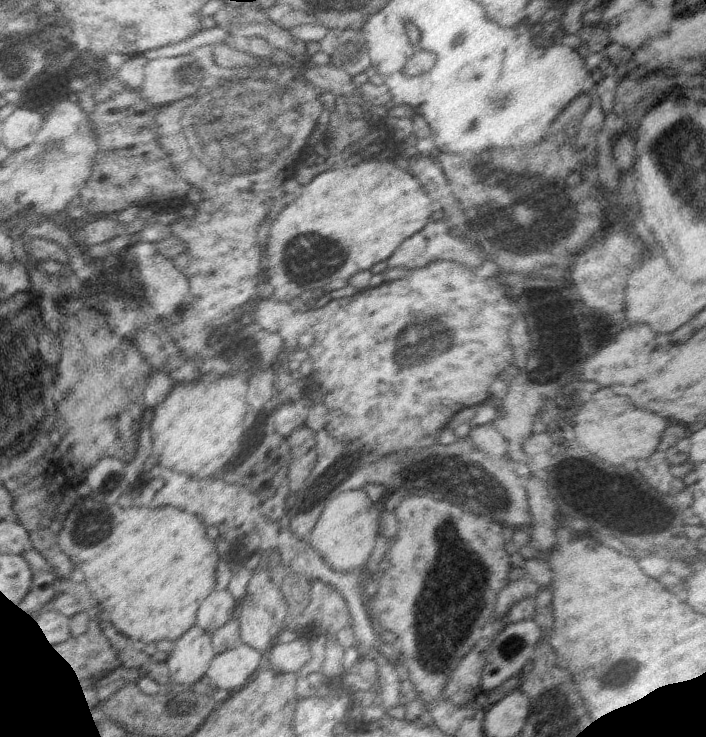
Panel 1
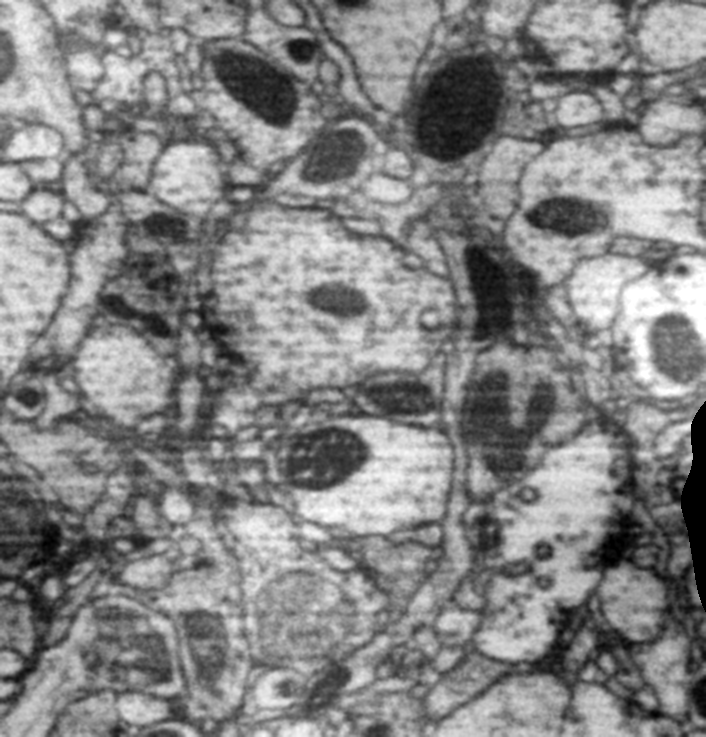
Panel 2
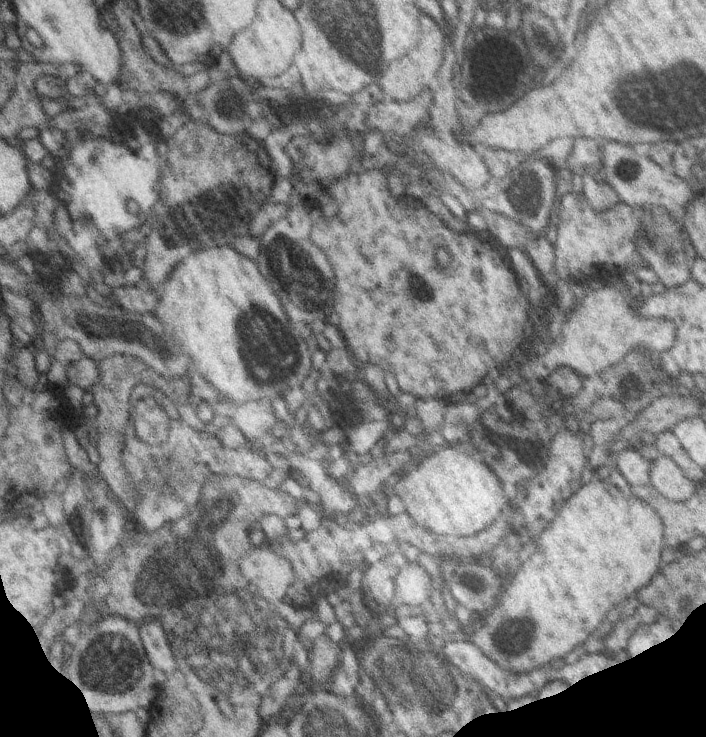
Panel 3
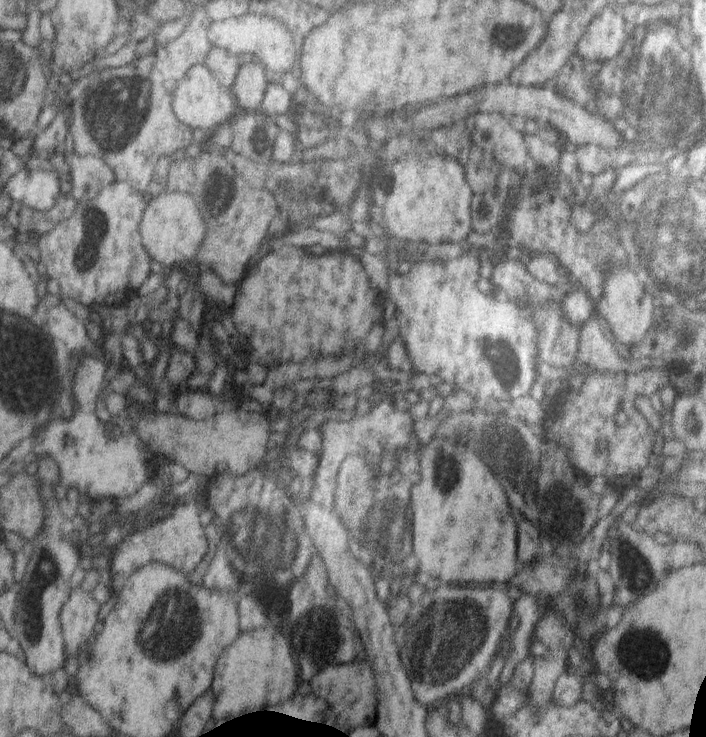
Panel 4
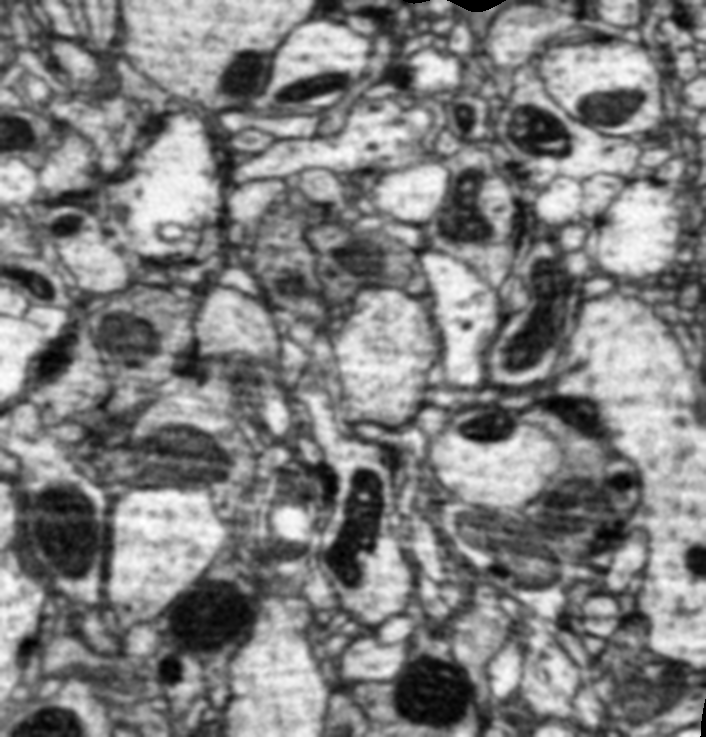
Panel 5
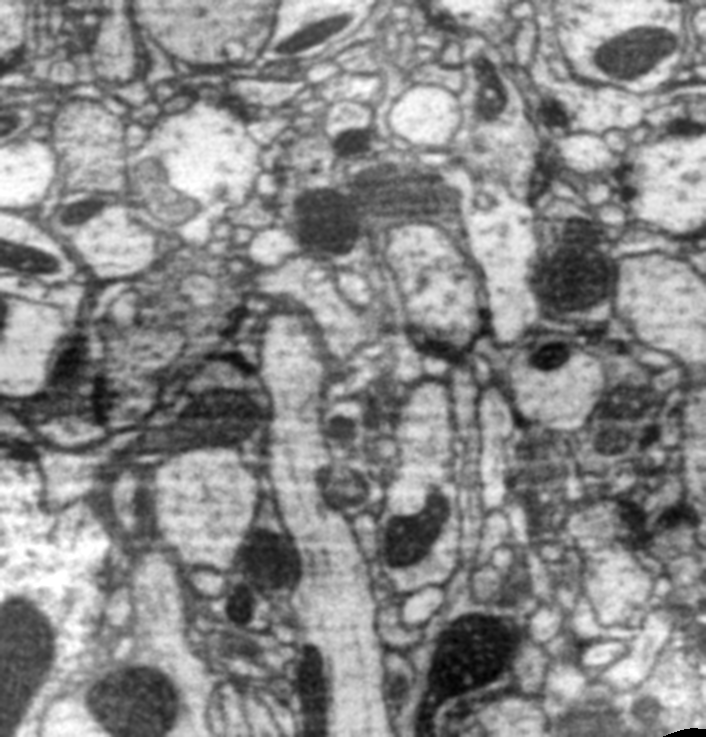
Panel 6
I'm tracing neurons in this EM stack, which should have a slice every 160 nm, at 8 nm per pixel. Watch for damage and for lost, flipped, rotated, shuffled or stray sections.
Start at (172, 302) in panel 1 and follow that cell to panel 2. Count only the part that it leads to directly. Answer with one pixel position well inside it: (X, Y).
(175, 508)

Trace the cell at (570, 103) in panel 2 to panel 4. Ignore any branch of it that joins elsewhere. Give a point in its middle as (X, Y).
(78, 617)

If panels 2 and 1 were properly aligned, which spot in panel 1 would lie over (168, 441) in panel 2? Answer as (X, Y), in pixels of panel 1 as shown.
(201, 337)

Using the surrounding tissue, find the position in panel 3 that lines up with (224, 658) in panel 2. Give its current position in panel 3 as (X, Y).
(160, 560)

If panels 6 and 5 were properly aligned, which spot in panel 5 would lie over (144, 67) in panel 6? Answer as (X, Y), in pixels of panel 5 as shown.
(129, 95)

